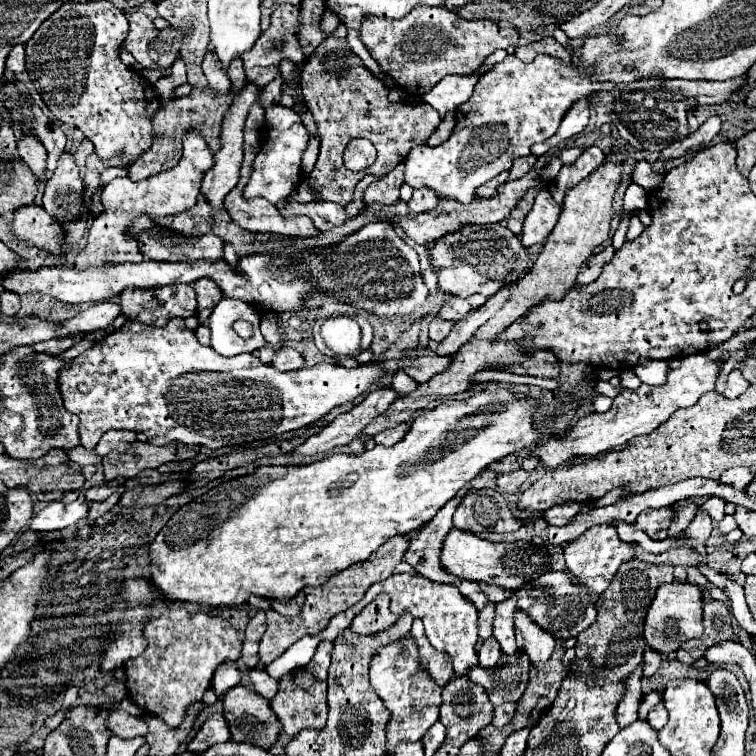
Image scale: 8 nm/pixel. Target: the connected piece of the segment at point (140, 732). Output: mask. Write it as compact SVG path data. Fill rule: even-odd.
M115 710L109 714L107 720L107 728L119 736L119 738L135 738L135 736L145 736L147 732L147 724L143 718L139 716L131 716L123 710Z

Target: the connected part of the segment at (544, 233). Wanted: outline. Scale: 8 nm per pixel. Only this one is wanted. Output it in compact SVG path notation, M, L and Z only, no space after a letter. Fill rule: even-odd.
M541 188L531 212L525 216L525 222L523 222L523 232L521 232L523 248L543 242L553 230L559 214L561 214L561 206L553 200L547 188Z

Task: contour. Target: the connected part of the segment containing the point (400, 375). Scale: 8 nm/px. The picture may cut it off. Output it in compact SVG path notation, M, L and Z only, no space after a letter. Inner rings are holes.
M397 370L397 372L393 374L391 386L399 392L399 396L405 396L405 394L409 394L409 392L415 392L415 388L417 388L419 384L417 384L411 376L407 376L403 370Z

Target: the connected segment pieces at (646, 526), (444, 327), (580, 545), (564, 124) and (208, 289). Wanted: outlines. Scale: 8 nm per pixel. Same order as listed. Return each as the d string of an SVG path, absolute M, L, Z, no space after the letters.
M649 508L639 514L635 524L647 532L651 538L655 540L663 540L667 538L667 528L669 528L669 522L671 522L671 510L669 508L652 509Z
M435 316L435 318L431 320L431 324L429 324L429 338L431 338L433 342L441 342L452 330L454 324L453 321L441 320L439 316Z
M599 524L599 526L591 526L585 534L575 538L573 542L567 542L563 548L563 554L565 554L567 570L577 578L577 582L583 584L591 592L601 594L607 590L619 564L633 558L633 548L635 548L635 544L619 540L617 530L611 524Z
M581 98L581 100L577 100L577 102L567 110L567 114L563 116L563 120L561 120L561 124L559 124L557 134L551 136L551 138L547 138L547 140L541 142L541 144L531 146L531 154L533 154L533 156L541 156L541 154L545 154L549 148L557 146L559 142L571 138L573 134L579 134L579 132L587 126L587 120L589 120L589 102L587 102L585 98Z
M201 278L193 286L195 286L195 292L197 292L197 314L195 316L197 316L199 324L205 324L211 310L219 304L223 294L219 294L219 288L209 278Z

